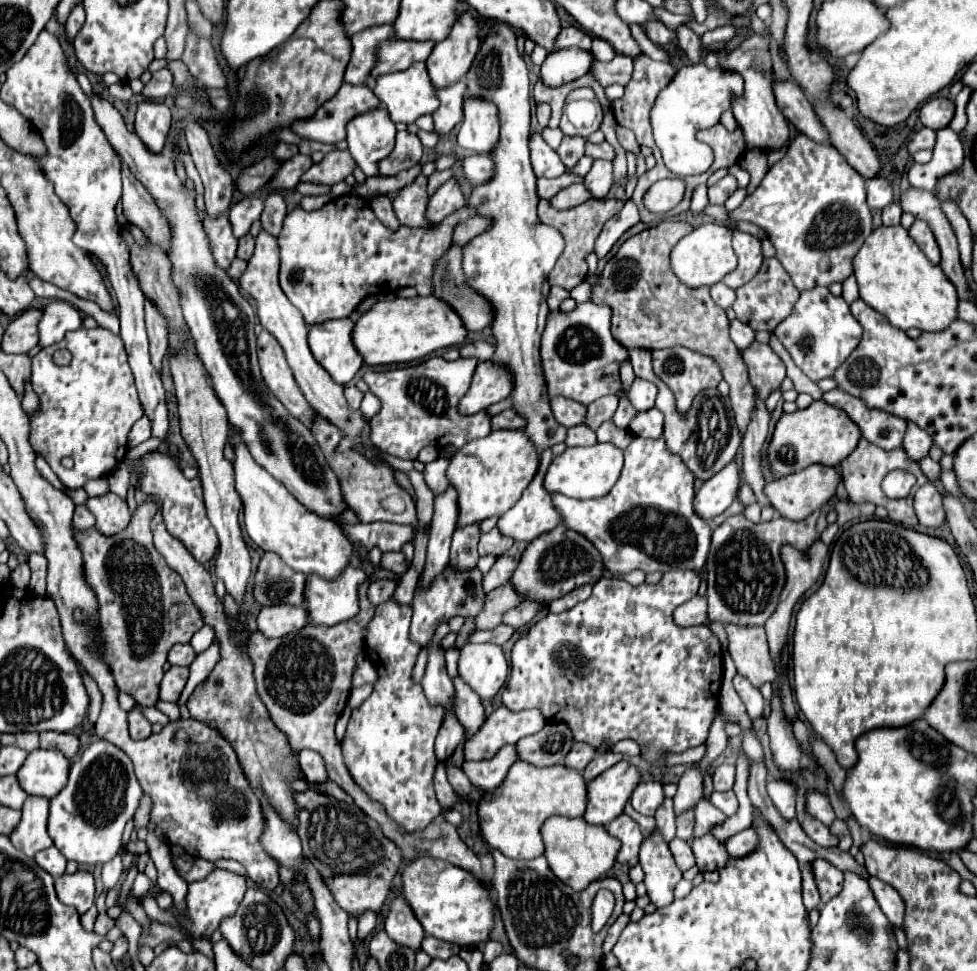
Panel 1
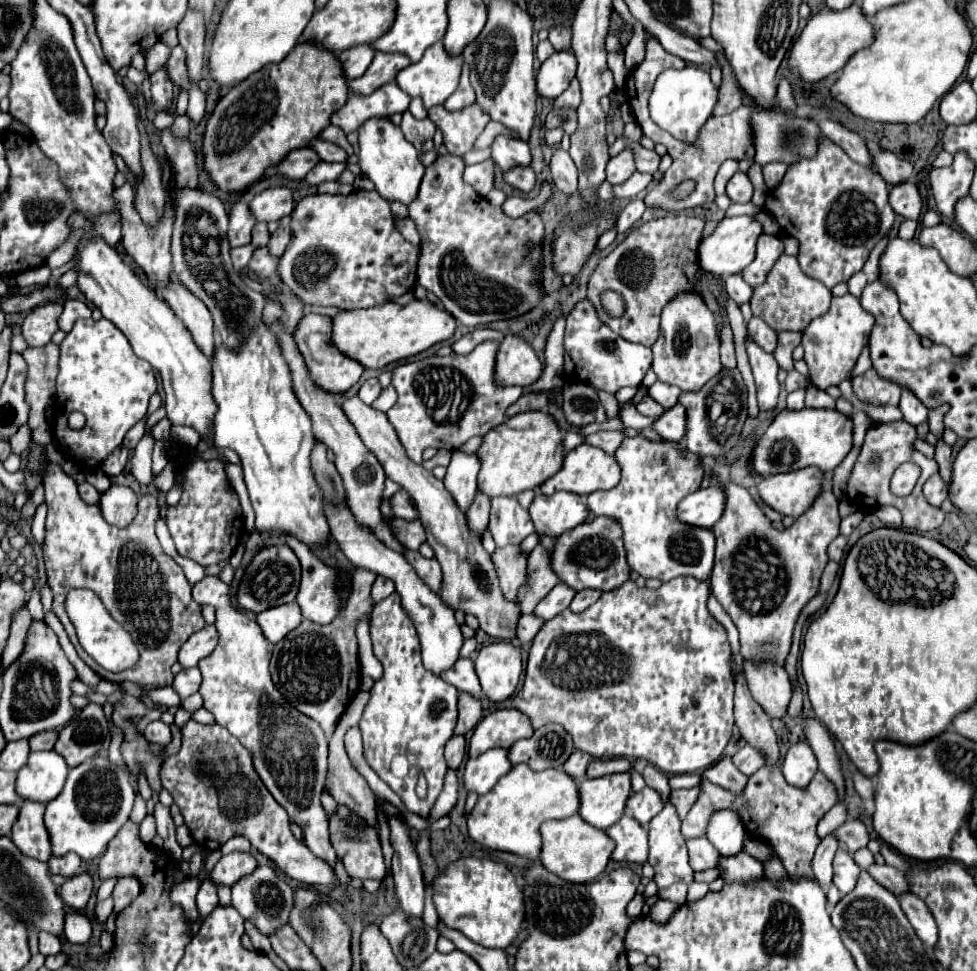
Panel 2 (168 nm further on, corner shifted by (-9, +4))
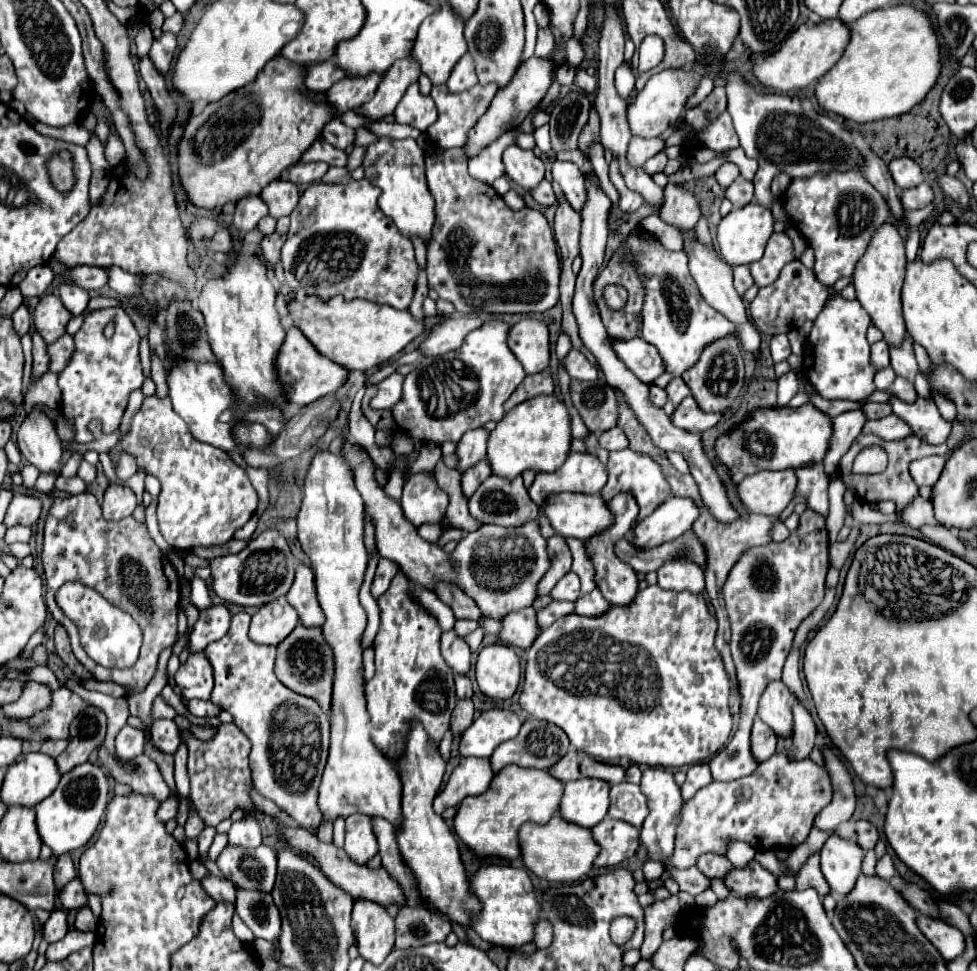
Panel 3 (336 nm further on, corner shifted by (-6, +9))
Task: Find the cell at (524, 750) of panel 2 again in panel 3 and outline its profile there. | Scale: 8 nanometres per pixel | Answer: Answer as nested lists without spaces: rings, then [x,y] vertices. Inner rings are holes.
[[[526,720],[522,724],[518,736],[514,736],[514,740],[506,740],[494,750],[494,754],[490,756],[490,764],[492,764],[494,772],[500,772],[508,764],[516,764],[522,768],[548,770],[552,764],[556,764],[568,752],[568,748],[570,748],[570,740],[558,726],[546,724],[542,720]]]

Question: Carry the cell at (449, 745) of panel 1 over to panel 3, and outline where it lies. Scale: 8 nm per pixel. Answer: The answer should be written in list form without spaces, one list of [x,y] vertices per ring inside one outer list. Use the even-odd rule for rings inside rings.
[[[456,676],[456,696],[472,698],[472,684],[470,684],[468,676]]]

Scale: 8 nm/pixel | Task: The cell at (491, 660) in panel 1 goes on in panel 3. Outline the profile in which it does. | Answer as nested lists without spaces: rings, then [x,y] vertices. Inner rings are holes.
[[[484,646],[476,660],[476,682],[480,692],[492,700],[508,700],[520,684],[520,658],[512,646]]]

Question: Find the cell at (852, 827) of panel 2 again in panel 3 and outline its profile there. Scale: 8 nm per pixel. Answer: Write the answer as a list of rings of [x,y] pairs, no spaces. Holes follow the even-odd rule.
[[[866,820],[858,822],[858,830],[856,832],[858,832],[858,844],[864,850],[872,850],[876,846],[878,838],[880,838],[878,828],[872,822],[866,822]]]

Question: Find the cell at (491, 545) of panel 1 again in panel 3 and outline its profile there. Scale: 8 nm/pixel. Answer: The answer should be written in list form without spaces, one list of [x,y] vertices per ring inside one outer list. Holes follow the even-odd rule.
[[[488,476],[478,490],[474,492],[474,496],[468,498],[468,510],[470,516],[476,518],[482,524],[500,524],[500,526],[522,526],[530,520],[538,518],[538,506],[530,500],[522,476],[518,476],[518,480],[502,480],[500,476]]]

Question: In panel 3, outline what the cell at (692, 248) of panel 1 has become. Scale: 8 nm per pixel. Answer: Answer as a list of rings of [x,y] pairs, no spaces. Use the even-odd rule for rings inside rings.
[[[754,202],[746,204],[744,208],[734,208],[728,216],[720,220],[720,226],[718,226],[720,254],[730,266],[752,264],[762,258],[772,232],[774,232],[774,218],[770,208],[762,208],[760,204],[754,204]]]

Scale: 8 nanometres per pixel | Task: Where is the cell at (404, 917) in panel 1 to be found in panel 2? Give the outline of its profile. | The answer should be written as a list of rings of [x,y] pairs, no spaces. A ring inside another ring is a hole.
[[[389,817],[391,825],[391,841],[395,847],[393,855],[393,897],[399,905],[399,911],[407,913],[409,917],[423,917],[425,907],[425,877],[419,865],[419,857],[413,849],[409,829],[401,825],[401,821],[395,821],[395,817]]]

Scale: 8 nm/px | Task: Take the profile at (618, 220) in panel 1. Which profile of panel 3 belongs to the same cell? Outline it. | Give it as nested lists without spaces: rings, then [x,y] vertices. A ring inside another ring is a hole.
[[[612,168],[610,170],[610,182],[616,186],[616,190],[618,190],[618,194],[620,194],[620,202],[618,202],[618,206],[620,206],[620,210],[624,210],[624,212],[636,212],[640,206],[642,206],[642,196],[638,194],[638,192],[632,192],[632,190],[628,190],[622,182],[622,178],[618,180],[618,168]]]

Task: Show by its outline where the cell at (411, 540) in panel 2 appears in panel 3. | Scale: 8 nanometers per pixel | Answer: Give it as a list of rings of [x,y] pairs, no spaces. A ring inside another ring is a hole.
[[[422,524],[420,528],[418,528],[418,534],[426,540],[426,542],[432,542],[432,544],[436,544],[438,542],[438,538],[442,536],[442,532],[444,532],[444,528],[440,526],[440,524]]]

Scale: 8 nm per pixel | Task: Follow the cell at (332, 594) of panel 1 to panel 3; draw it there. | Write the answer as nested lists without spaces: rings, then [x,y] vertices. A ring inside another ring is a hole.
[[[300,566],[296,570],[294,584],[288,590],[286,598],[288,598],[288,604],[292,608],[296,608],[300,622],[306,628],[314,628],[314,626],[324,624],[324,614],[322,614],[322,608],[316,600],[316,586],[314,586],[314,576],[312,576],[310,568]]]

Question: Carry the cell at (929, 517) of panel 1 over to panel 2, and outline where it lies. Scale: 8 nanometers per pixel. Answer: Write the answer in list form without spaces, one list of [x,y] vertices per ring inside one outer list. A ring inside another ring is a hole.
[[[933,475],[933,477],[923,485],[923,495],[925,495],[925,499],[927,499],[929,505],[933,505],[933,507],[937,507],[937,509],[943,505],[943,501],[947,499],[947,487],[945,487],[945,483],[941,481],[939,475]]]

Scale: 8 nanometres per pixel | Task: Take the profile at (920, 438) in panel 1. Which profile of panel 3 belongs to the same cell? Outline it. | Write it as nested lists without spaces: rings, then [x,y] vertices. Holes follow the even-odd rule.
[[[908,336],[898,346],[890,344],[890,364],[892,364],[892,368],[898,376],[904,376],[904,378],[914,382],[914,378],[918,374],[918,364],[916,364],[916,358],[914,358],[912,340]]]

